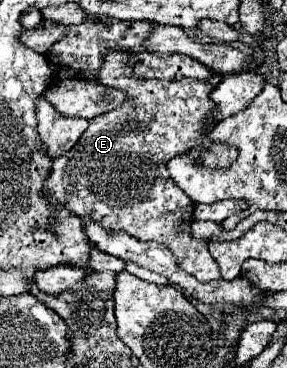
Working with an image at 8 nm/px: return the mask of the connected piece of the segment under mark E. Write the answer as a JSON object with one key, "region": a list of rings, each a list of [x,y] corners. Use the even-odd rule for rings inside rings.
{"region":[[[107,53],[94,82],[127,92],[127,99],[119,109],[93,117],[69,153],[53,159],[53,171],[43,193],[47,201],[65,205],[81,219],[97,219],[103,227],[123,229],[139,241],[167,245],[181,269],[197,277],[197,281],[221,279],[219,267],[207,249],[209,241],[189,233],[193,201],[171,181],[165,167],[171,157],[207,141],[207,131],[201,125],[213,107],[209,93],[219,85],[221,77],[213,75],[207,83],[195,79],[141,81],[131,71],[125,53]]]}

